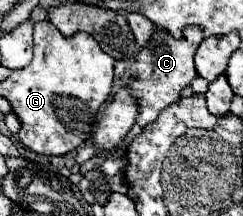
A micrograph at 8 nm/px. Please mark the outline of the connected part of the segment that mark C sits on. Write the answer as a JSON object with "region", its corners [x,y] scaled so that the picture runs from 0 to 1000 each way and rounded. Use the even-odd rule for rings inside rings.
{"region":[[[778,120],[753,139],[753,176],[720,185],[687,139],[638,139],[621,157],[621,185],[588,213],[588,231],[556,259],[547,315],[531,324],[523,389],[547,407],[564,481],[572,481],[572,528],[564,528],[564,574],[605,583],[613,565],[638,565],[663,509],[704,491],[712,472],[737,463],[737,435],[761,398],[786,389],[786,370],[811,352],[794,259],[819,204],[835,194],[844,157],[811,120]]]}

